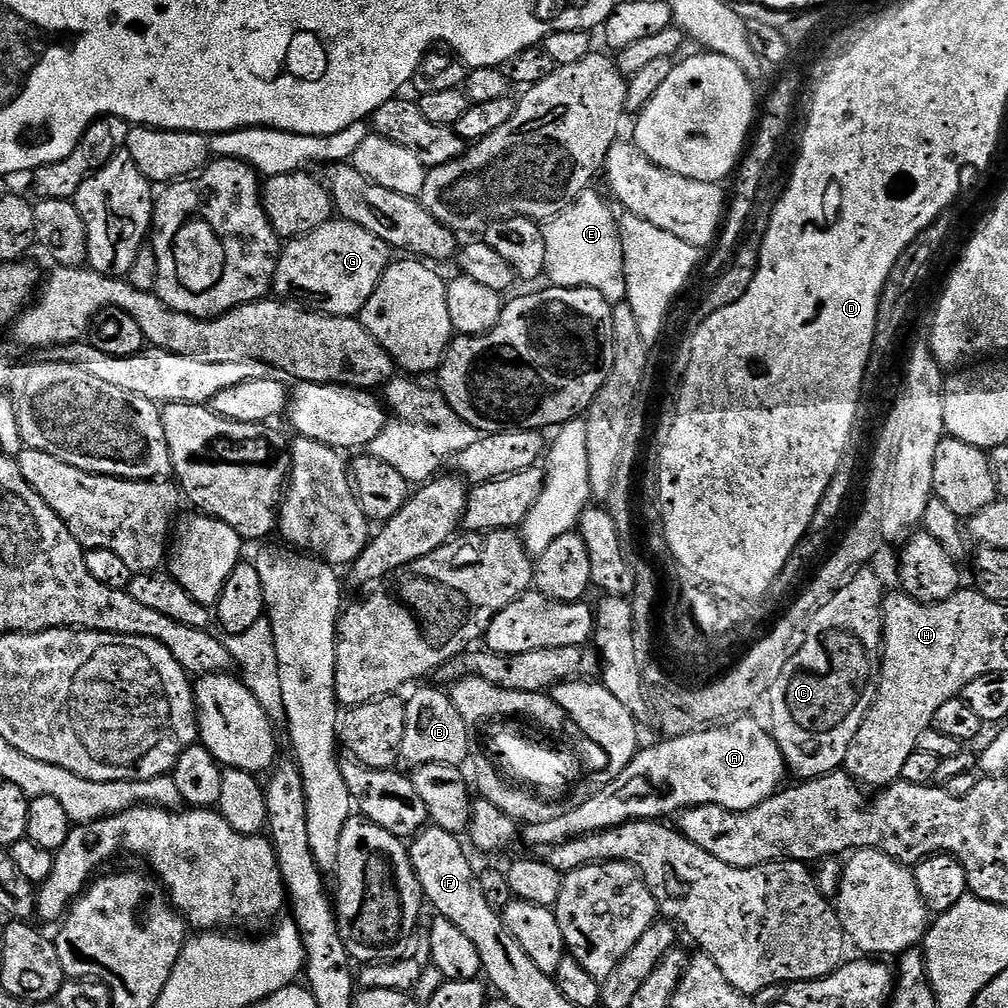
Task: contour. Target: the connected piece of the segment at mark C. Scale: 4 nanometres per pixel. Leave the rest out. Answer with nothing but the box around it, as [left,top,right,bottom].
[766,570,886,781]

